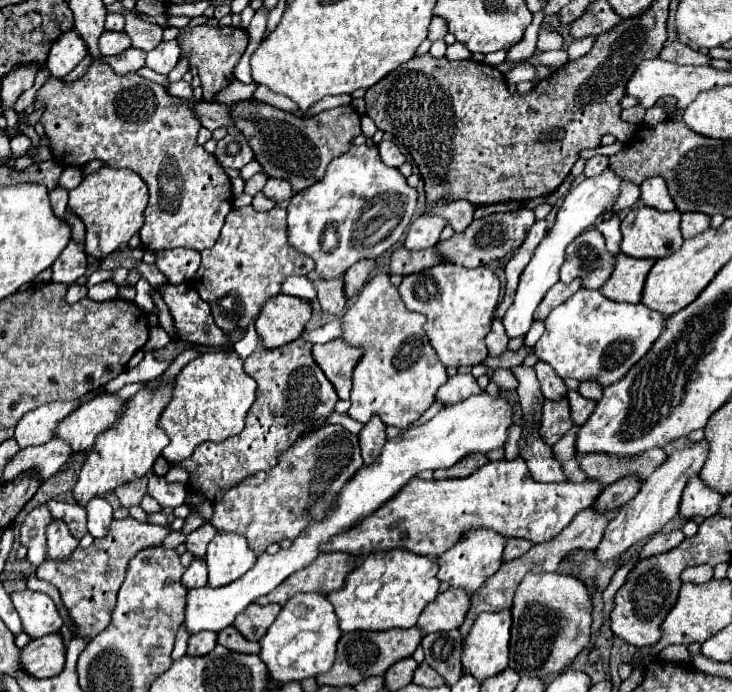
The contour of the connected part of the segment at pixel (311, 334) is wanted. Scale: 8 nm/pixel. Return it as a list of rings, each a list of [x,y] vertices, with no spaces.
[[[333,319],[329,323],[325,323],[323,327],[315,329],[315,331],[305,331],[303,333],[303,339],[311,341],[311,343],[327,343],[331,339],[339,339],[343,335],[341,331],[341,321],[339,319]]]

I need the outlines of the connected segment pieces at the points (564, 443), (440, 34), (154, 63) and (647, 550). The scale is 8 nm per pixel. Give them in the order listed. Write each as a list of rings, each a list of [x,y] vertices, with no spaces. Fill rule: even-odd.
[[[575,425],[573,429],[571,429],[571,433],[567,433],[567,437],[563,437],[563,439],[559,439],[557,441],[557,445],[553,445],[553,457],[557,459],[557,461],[569,461],[569,459],[573,459],[575,457],[575,433],[579,431],[579,427]]]
[[[433,17],[431,25],[429,25],[429,41],[437,41],[443,39],[447,35],[447,23],[441,17]]]
[[[177,39],[161,41],[153,51],[147,53],[147,67],[157,73],[167,75],[177,65],[179,53],[181,53],[181,47],[179,47]]]
[[[675,529],[671,533],[657,533],[655,537],[651,537],[647,541],[647,545],[641,551],[641,557],[649,557],[649,555],[657,555],[657,553],[665,553],[673,547],[677,547],[681,541],[685,539],[681,529]]]

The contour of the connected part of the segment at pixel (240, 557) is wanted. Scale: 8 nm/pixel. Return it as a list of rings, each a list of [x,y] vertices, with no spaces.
[[[217,533],[207,547],[205,561],[209,567],[209,587],[223,587],[243,577],[257,563],[257,555],[249,549],[245,537]]]

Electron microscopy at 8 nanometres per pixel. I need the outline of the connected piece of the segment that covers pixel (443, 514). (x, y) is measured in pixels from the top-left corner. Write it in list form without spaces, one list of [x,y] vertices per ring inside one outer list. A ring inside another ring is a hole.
[[[521,457],[513,461],[489,461],[463,479],[407,481],[387,505],[381,505],[371,517],[361,519],[351,529],[331,537],[331,541],[323,543],[319,549],[349,555],[407,549],[435,559],[455,545],[461,533],[471,527],[493,529],[507,539],[521,537],[533,543],[543,543],[557,537],[579,511],[591,507],[599,491],[601,485],[591,479],[583,483],[565,481],[563,485],[539,485],[537,481],[531,481],[527,463]],[[391,527],[395,527],[395,531],[389,531]]]

